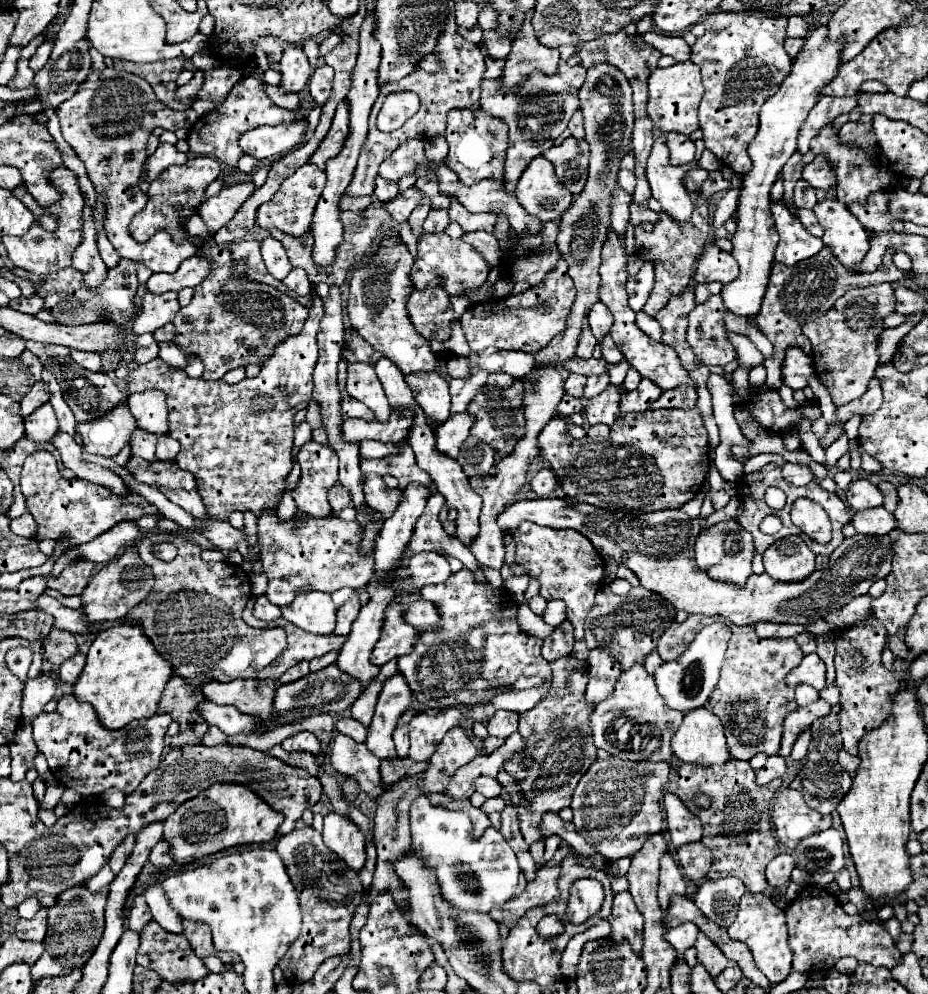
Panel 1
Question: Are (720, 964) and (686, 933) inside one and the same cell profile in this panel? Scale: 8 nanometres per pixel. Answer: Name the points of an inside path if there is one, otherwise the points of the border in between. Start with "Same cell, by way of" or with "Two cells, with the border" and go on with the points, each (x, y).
Two cells, with the border (680, 957), (689, 948), (691, 948), (691, 946), (695, 945), (695, 942), (697, 941), (698, 935), (700, 933)

